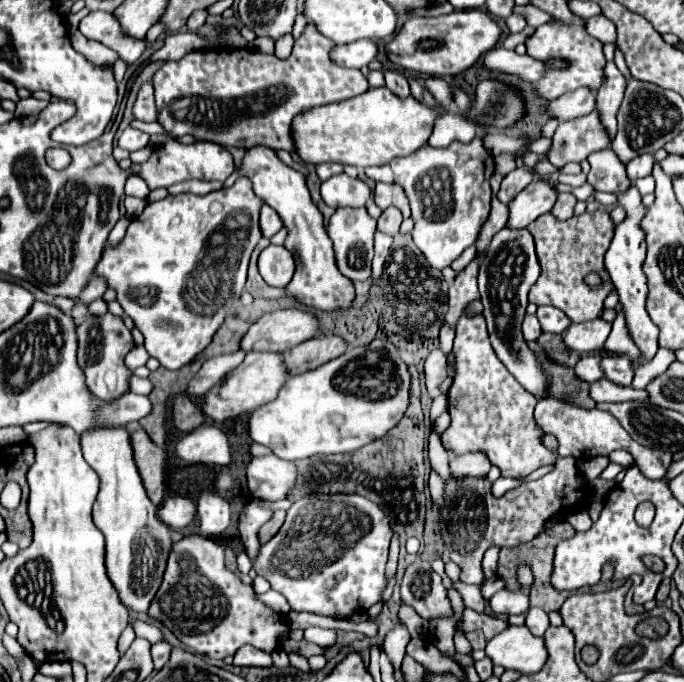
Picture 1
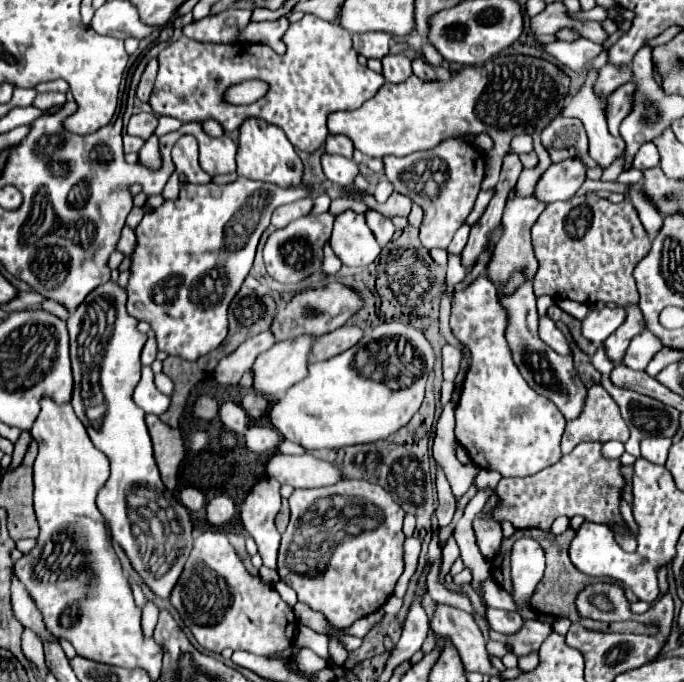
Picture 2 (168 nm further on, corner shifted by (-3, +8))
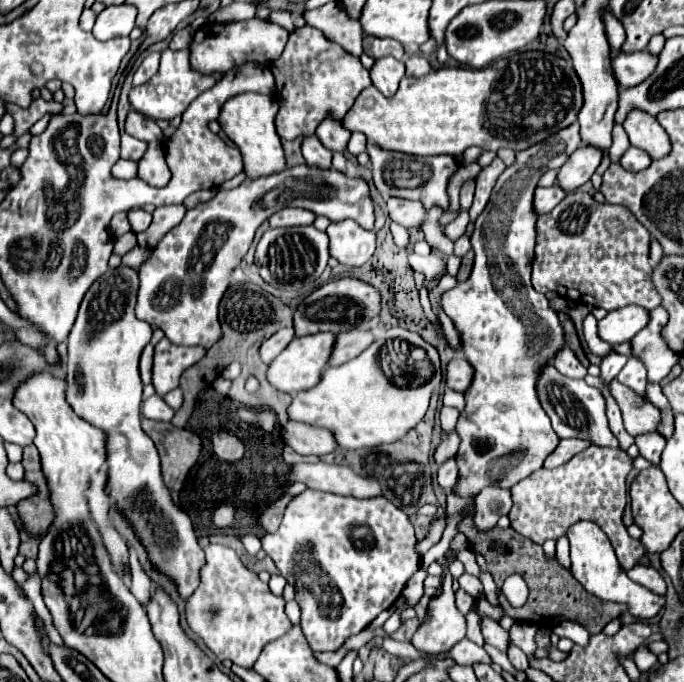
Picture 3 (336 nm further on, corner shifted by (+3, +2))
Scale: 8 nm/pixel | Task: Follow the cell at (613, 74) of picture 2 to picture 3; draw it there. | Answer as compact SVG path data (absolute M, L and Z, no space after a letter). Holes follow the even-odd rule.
M620 52L612 60L612 72L620 88L630 88L644 82L654 68L656 56L650 56L648 52L632 52L632 54Z

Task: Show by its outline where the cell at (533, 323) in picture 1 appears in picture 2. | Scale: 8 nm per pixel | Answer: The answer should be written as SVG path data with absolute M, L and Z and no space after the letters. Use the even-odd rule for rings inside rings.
M542 316L542 318L540 318L540 338L542 338L552 350L556 350L558 354L562 354L562 356L572 356L572 350L570 350L568 340L564 338L564 334L556 328L556 324L554 324L548 316Z

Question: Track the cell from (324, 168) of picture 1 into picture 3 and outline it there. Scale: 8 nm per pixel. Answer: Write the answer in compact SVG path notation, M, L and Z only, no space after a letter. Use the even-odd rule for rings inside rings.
M326 118L316 128L316 138L332 152L346 152L350 134L348 134L348 130L344 130L344 126L340 126L340 122L332 122L332 118L330 120Z

